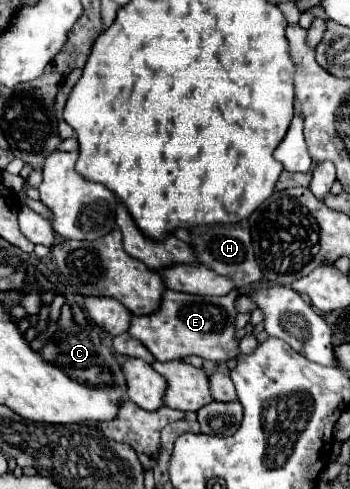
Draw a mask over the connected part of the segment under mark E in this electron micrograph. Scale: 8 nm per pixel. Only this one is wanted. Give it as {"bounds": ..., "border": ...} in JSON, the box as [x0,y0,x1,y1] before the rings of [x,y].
{"bounds":[129,290,239,362],"border":[[[165,290],[161,306],[157,312],[147,316],[131,316],[129,336],[137,338],[157,360],[181,360],[189,354],[197,354],[205,360],[227,362],[237,356],[235,342],[235,308],[233,302],[239,296],[237,290],[231,290],[225,296],[197,296],[175,290]]]}

